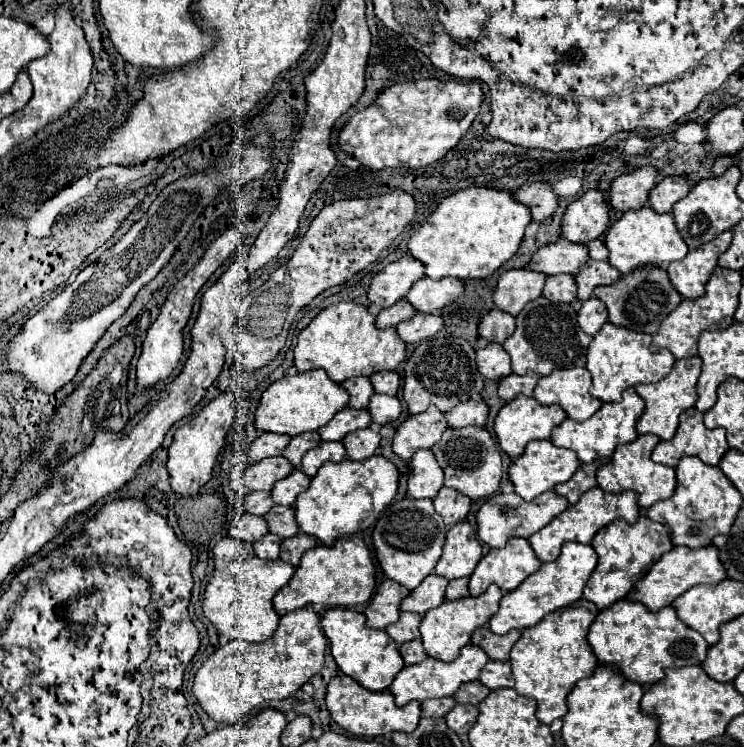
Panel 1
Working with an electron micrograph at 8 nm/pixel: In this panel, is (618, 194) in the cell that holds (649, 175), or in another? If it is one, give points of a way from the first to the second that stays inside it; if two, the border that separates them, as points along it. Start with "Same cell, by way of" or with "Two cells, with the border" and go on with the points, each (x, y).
Same cell, by way of (623, 195)

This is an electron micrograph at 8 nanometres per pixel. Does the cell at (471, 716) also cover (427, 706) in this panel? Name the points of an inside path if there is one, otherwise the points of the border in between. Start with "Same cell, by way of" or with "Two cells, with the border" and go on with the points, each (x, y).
Two cells, with the border (445, 718), (447, 716), (447, 713), (449, 713), (449, 711), (452, 711), (458, 704)

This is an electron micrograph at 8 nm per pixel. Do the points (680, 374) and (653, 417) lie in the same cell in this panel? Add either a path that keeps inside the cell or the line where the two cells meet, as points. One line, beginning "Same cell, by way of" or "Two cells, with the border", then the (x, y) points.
Same cell, by way of (675, 404)

